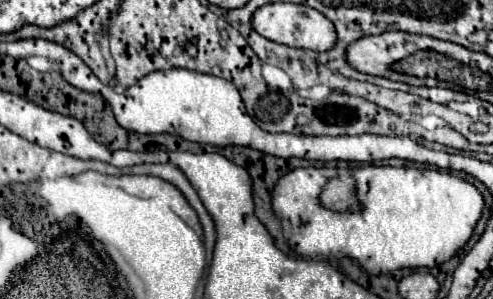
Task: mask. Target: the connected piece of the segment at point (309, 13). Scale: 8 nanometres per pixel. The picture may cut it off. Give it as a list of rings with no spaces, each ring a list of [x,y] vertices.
[[[281,2],[281,4],[267,4],[265,8],[259,8],[253,16],[253,28],[279,44],[287,44],[291,48],[303,48],[311,52],[327,52],[335,46],[337,42],[337,32],[333,22],[323,16],[321,12],[303,6],[303,4],[291,4],[291,2]]]

